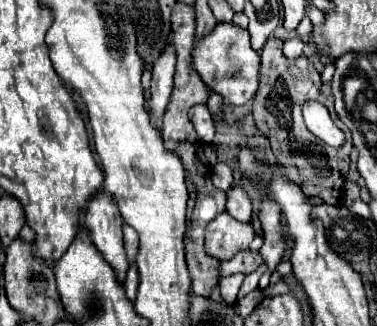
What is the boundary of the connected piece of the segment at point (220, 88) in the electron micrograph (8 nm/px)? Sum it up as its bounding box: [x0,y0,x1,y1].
[190,22,260,106]

